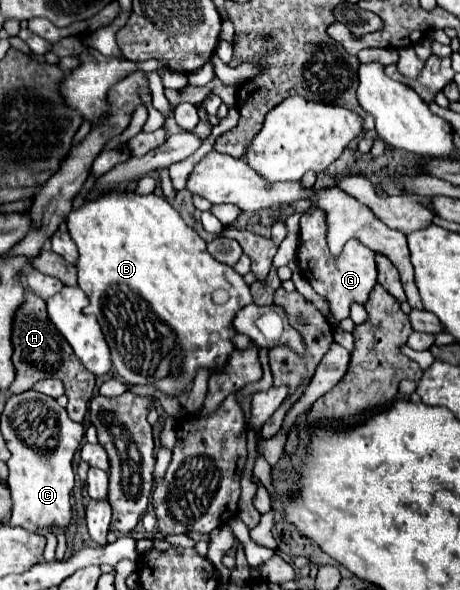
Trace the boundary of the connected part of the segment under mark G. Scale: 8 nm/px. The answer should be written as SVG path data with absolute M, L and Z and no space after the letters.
M309 209L301 215L301 231L299 231L299 247L297 247L297 263L301 273L309 281L309 285L329 303L331 313L337 321L349 317L349 309L353 303L365 305L369 293L377 283L377 265L375 253L359 241L347 241L341 255L331 255L325 241L325 221L321 209Z

